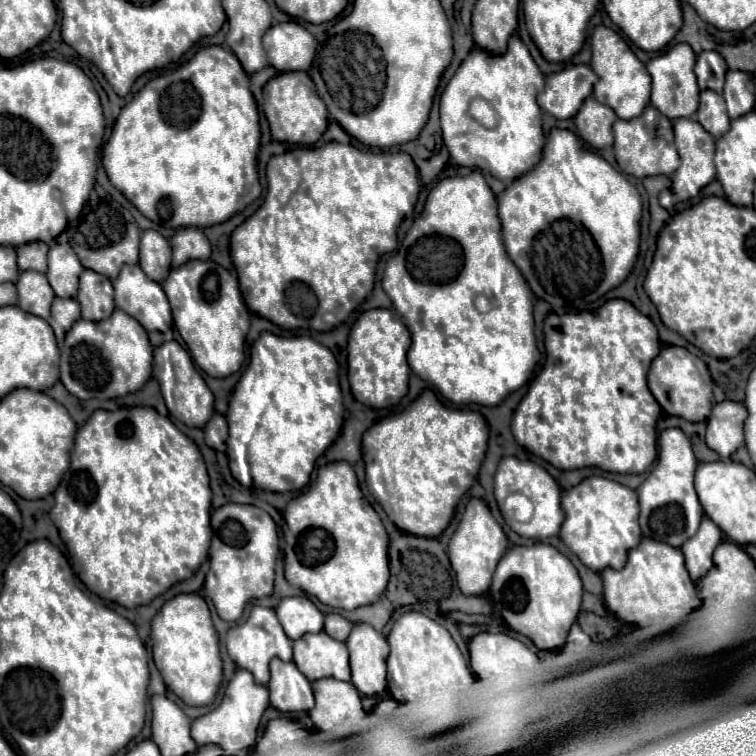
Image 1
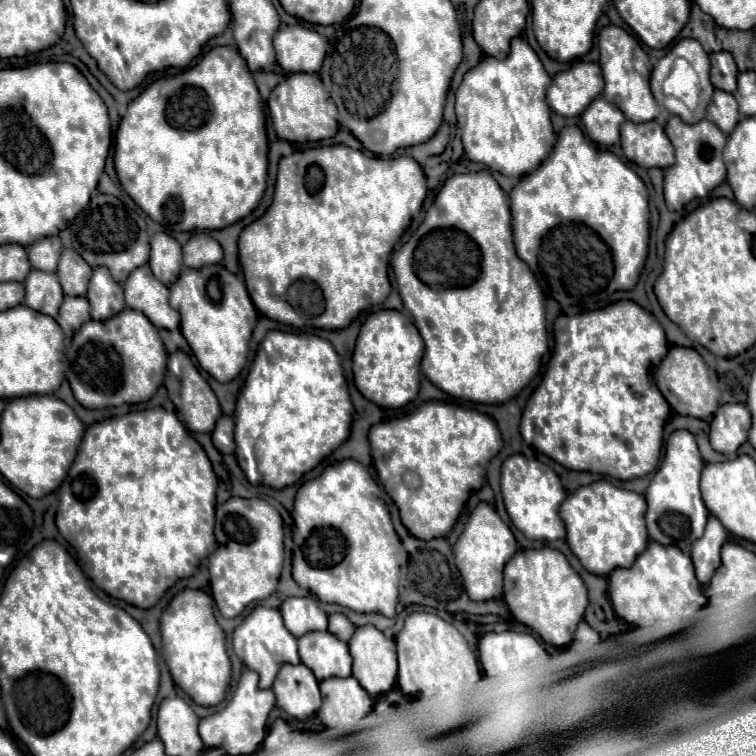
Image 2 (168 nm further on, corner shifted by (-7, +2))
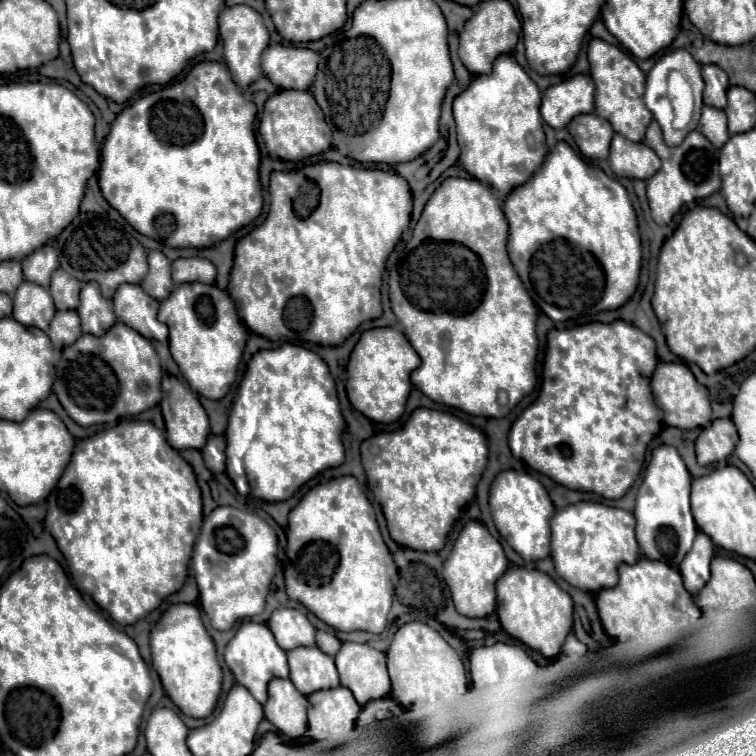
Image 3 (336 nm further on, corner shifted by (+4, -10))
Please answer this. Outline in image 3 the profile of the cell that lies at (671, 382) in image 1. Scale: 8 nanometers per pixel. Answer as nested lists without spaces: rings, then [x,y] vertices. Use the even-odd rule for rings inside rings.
[[[659,362],[651,380],[651,390],[655,404],[663,412],[667,426],[677,426],[681,430],[693,430],[711,424],[711,404],[706,387],[697,382],[693,372],[681,362]]]

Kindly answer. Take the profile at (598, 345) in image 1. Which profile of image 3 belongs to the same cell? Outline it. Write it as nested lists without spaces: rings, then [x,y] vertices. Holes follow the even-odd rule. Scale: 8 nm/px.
[[[623,320],[611,324],[593,322],[571,330],[551,330],[547,334],[539,400],[515,420],[509,432],[513,456],[571,490],[593,492],[609,500],[621,498],[637,480],[647,446],[663,427],[661,412],[657,412],[649,390],[649,380],[657,362],[653,338]]]

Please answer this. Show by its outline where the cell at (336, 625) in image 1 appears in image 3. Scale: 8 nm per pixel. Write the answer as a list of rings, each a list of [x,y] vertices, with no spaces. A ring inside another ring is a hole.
[[[317,632],[317,648],[321,648],[325,654],[329,656],[335,656],[341,648],[341,642],[337,640],[335,634],[329,634],[329,632]]]

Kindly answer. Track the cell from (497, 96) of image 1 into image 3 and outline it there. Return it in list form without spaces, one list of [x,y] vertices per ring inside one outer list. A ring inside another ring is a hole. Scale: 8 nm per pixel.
[[[511,54],[499,56],[493,72],[475,78],[453,102],[461,166],[479,182],[499,192],[511,192],[525,184],[543,164],[547,146],[539,114],[541,92]]]

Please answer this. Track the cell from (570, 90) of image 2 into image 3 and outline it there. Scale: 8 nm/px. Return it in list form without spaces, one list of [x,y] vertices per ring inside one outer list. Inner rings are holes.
[[[579,74],[545,90],[541,116],[551,128],[565,128],[575,116],[593,112],[595,88],[591,76]]]

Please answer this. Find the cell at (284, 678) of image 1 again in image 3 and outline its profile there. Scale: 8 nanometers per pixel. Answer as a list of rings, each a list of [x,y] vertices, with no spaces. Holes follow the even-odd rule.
[[[287,678],[269,682],[269,700],[263,706],[265,718],[289,738],[299,738],[307,730],[307,698],[299,694]]]

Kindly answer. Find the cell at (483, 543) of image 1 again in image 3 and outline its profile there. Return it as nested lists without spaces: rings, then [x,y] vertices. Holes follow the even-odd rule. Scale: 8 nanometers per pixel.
[[[477,520],[467,522],[453,546],[453,552],[445,560],[445,568],[443,568],[443,578],[451,590],[451,598],[457,612],[469,618],[485,618],[493,614],[495,582],[503,576],[507,566],[509,562],[505,558],[505,552],[501,544],[489,534],[489,530]]]

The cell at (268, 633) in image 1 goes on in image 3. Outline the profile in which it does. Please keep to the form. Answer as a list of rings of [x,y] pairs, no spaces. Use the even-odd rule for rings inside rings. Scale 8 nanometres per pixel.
[[[243,622],[233,640],[225,648],[225,664],[233,672],[235,680],[245,686],[255,700],[265,704],[267,700],[267,684],[271,678],[277,676],[289,676],[289,666],[287,666],[287,656],[275,642],[273,632],[267,628],[267,624],[255,624],[255,622]]]

